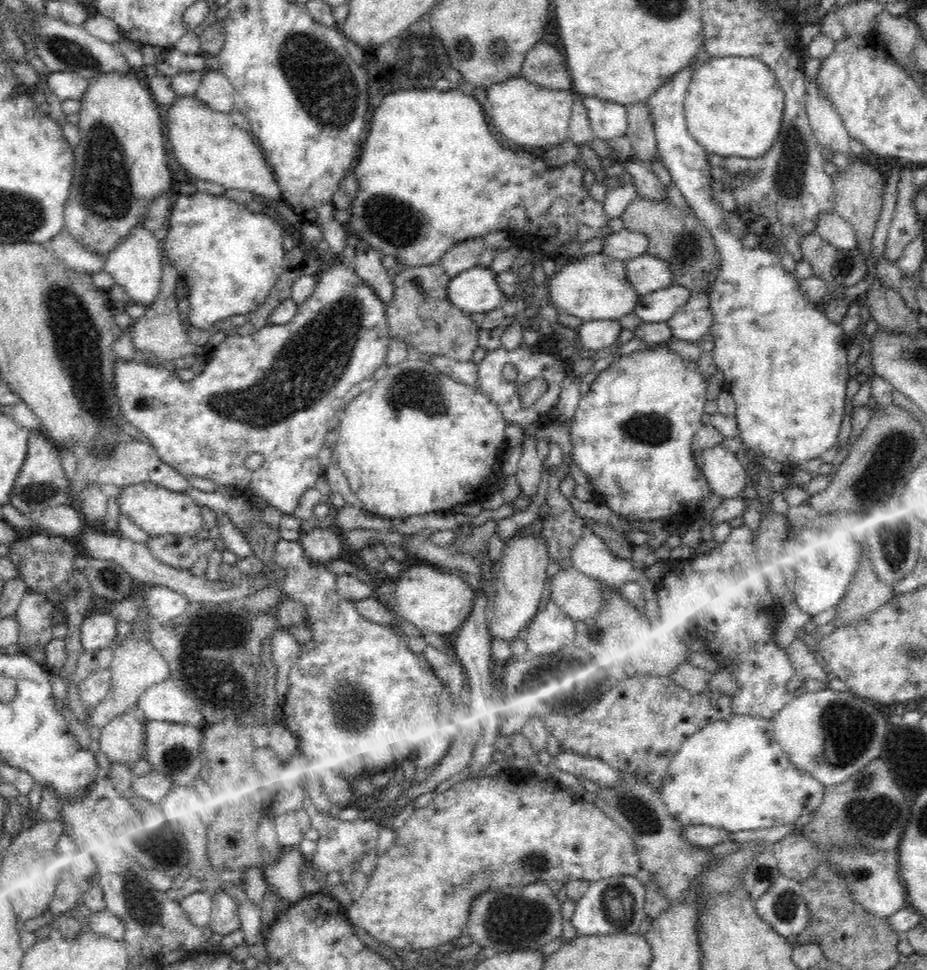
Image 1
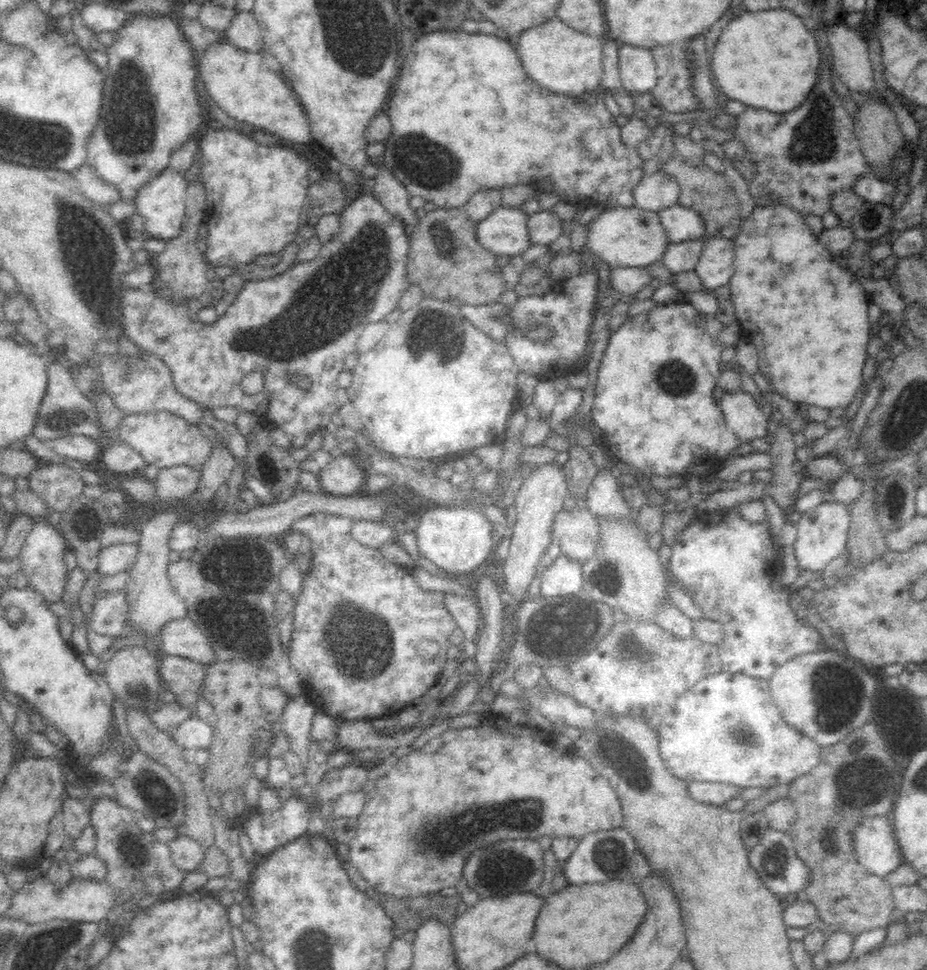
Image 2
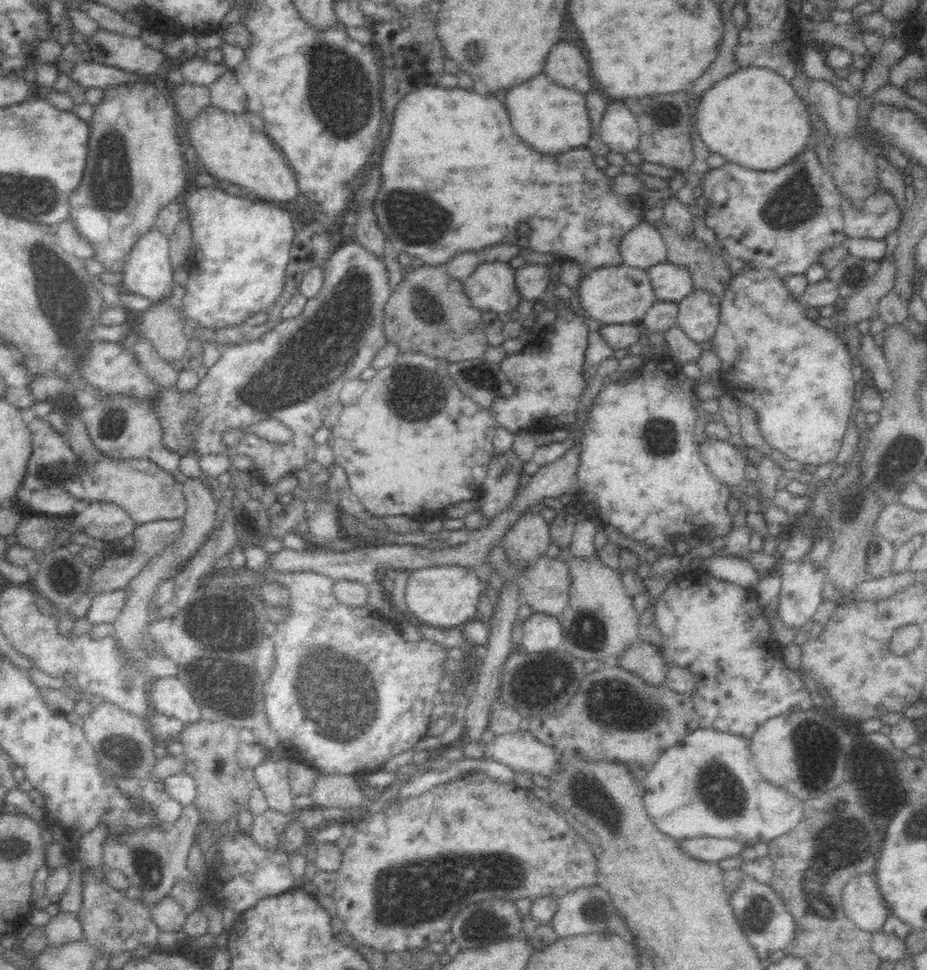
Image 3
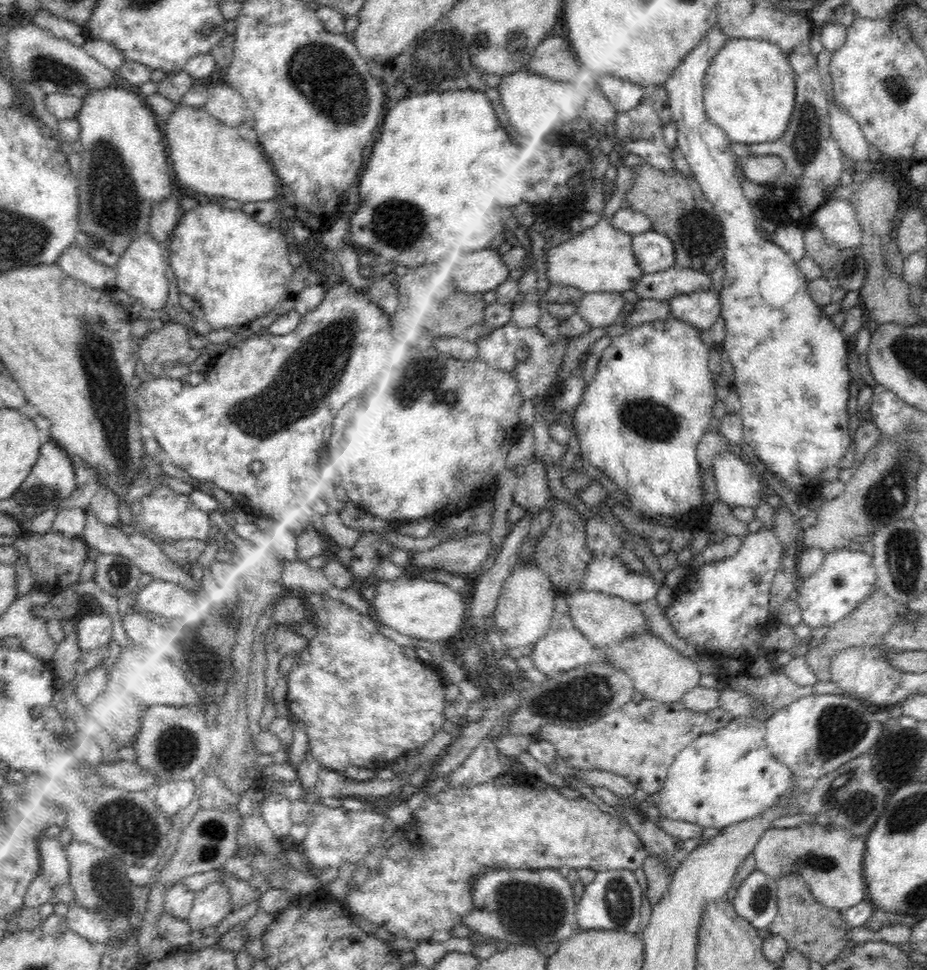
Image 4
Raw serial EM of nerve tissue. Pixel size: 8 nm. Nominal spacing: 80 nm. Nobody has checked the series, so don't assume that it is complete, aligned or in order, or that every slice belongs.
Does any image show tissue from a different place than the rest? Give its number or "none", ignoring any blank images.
none

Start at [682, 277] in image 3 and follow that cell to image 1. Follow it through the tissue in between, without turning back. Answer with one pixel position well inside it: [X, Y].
[647, 274]

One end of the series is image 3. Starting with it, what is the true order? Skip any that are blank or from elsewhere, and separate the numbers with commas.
3, 2, 1, 4

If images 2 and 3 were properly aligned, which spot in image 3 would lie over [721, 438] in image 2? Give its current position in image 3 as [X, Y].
[702, 495]

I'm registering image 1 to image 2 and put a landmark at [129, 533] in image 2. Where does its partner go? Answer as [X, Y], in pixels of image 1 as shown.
[115, 599]

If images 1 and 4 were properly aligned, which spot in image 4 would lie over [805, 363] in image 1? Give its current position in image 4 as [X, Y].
[810, 366]

